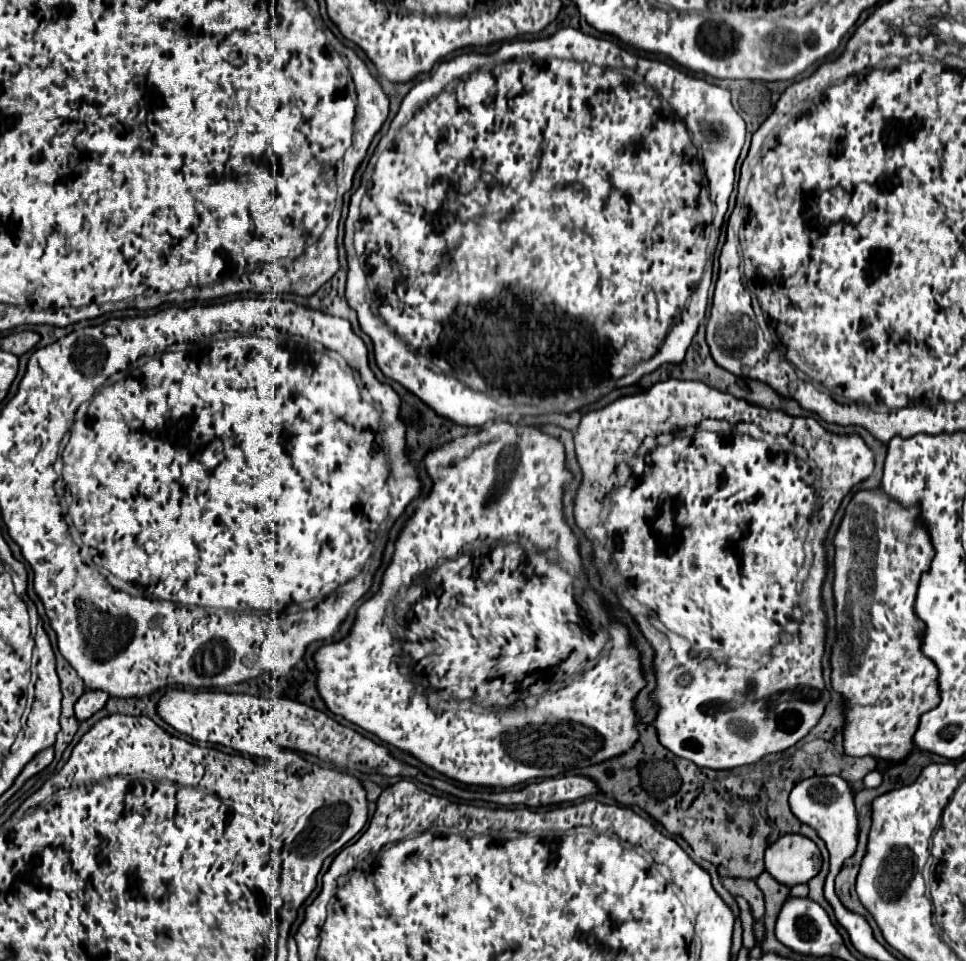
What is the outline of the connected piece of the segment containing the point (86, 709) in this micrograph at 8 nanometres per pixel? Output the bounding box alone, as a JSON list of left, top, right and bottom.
[75,690,109,720]

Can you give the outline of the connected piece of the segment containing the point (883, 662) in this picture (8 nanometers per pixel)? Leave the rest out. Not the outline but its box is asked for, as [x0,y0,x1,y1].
[831,488,939,762]

